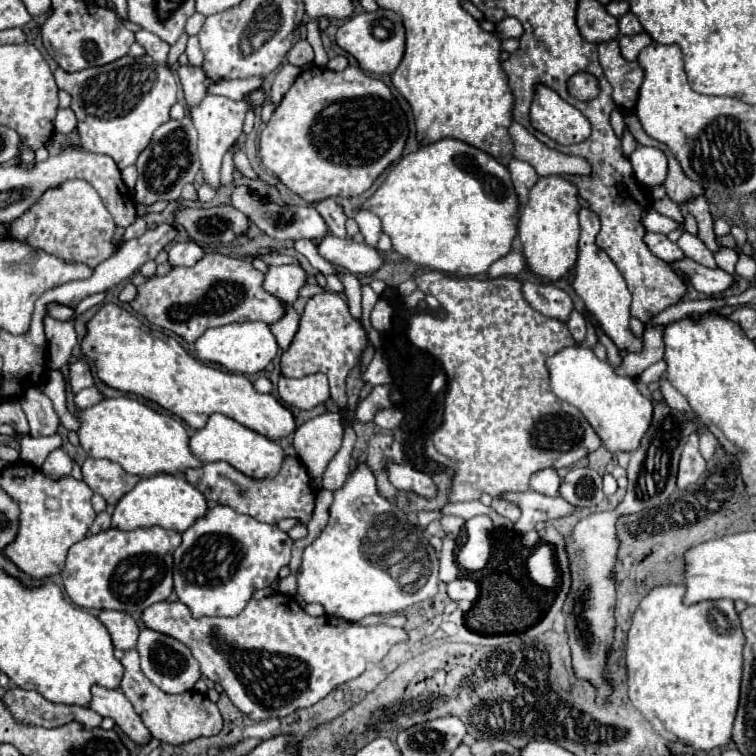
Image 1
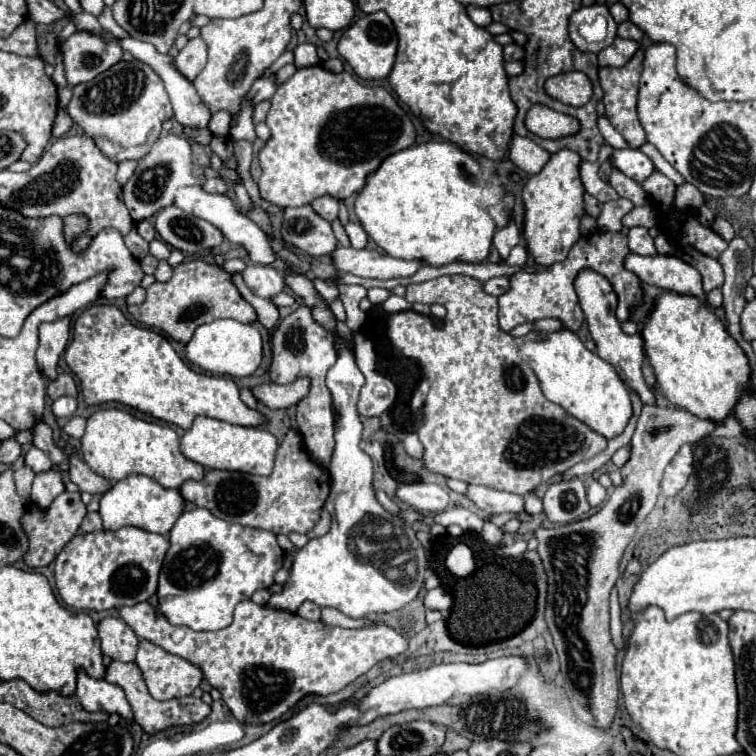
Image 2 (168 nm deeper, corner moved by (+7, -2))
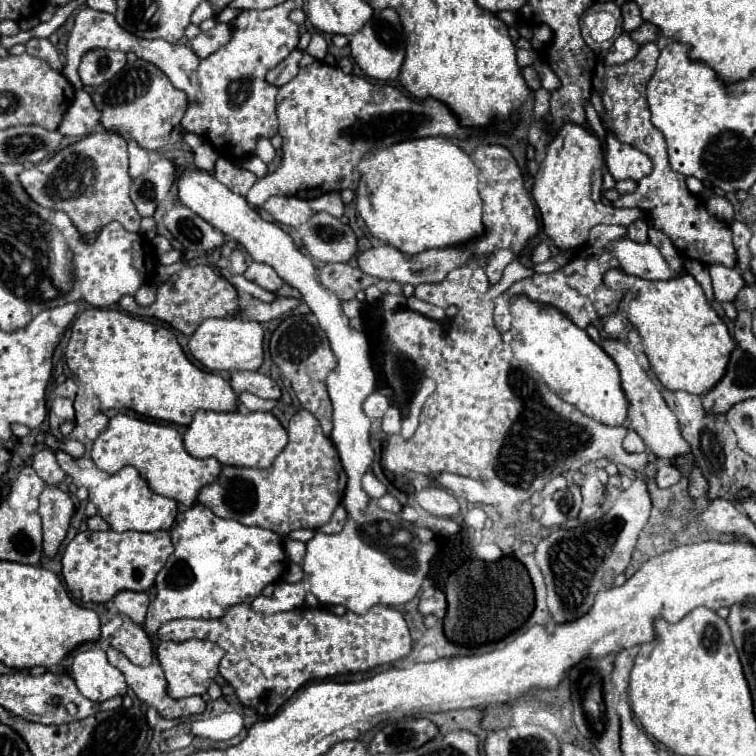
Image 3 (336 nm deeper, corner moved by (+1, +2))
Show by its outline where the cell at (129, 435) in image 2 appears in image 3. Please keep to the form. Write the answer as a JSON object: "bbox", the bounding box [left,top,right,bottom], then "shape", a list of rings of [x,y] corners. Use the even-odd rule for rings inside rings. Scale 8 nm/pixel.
{"bbox":[89,413,221,505],"shape":[[[117,413],[109,419],[105,431],[101,431],[99,437],[93,441],[89,455],[95,461],[95,465],[105,473],[117,473],[125,465],[135,465],[141,471],[141,475],[149,481],[153,491],[187,505],[195,503],[197,491],[203,485],[215,481],[221,469],[221,465],[213,457],[197,459],[189,455],[183,447],[181,433],[173,425],[137,419],[125,413]]]}

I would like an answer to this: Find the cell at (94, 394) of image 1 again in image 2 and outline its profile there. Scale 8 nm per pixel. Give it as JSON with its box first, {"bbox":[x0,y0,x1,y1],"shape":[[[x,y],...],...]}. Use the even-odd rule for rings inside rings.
{"bbox":[53,397,77,417],"shape":[[[59,397],[53,401],[53,415],[55,417],[71,417],[77,409],[77,401],[73,397]]]}

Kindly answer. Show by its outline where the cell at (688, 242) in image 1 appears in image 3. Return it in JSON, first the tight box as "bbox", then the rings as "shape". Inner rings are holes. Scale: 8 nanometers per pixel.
{"bbox":[709,265,743,301],"shape":[[[711,265],[709,275],[713,281],[713,291],[717,301],[735,301],[737,293],[743,289],[741,273],[735,267],[727,265]]]}

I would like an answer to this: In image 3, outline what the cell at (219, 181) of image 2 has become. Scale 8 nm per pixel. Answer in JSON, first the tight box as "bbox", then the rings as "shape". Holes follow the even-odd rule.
{"bbox":[215,159,257,195],"shape":[[[219,159],[215,163],[215,177],[223,185],[227,185],[233,193],[239,193],[239,195],[245,195],[251,189],[251,185],[257,181],[257,177],[251,171],[239,169],[233,163],[229,163],[227,159]]]}

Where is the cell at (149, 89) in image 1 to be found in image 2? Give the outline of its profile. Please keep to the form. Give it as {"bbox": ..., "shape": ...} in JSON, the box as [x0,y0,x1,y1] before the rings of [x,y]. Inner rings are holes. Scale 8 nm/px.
{"bbox":[67,59,173,163],"shape":[[[135,59],[129,63],[119,61],[117,65],[107,69],[107,73],[101,73],[99,77],[95,77],[95,81],[73,87],[73,99],[67,107],[67,113],[91,139],[95,139],[99,149],[103,149],[103,153],[117,163],[127,159],[143,159],[151,151],[151,147],[157,143],[163,121],[173,119],[173,107],[161,77],[149,65]]]}

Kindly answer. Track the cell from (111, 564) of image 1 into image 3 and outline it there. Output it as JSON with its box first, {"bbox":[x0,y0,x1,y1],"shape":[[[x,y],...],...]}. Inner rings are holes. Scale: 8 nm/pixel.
{"bbox":[61,531,171,603],"shape":[[[81,531],[63,551],[61,575],[73,599],[81,603],[107,603],[121,591],[147,591],[171,553],[169,531]]]}

